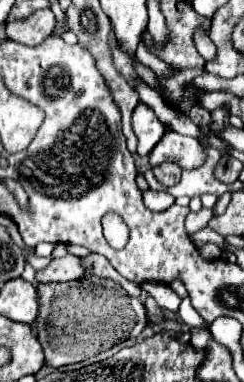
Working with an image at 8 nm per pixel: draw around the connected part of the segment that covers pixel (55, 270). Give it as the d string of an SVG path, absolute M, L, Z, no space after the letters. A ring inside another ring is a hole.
M66 255L62 259L54 259L48 267L36 271L36 281L38 283L50 283L50 281L72 281L72 279L82 279L84 269L80 257Z

